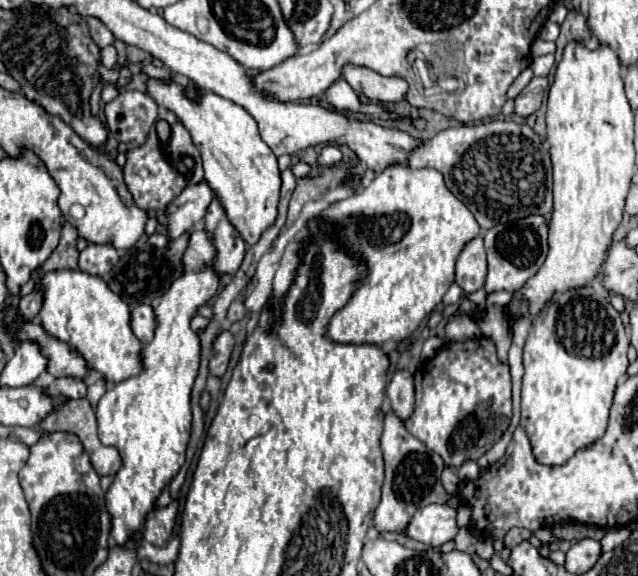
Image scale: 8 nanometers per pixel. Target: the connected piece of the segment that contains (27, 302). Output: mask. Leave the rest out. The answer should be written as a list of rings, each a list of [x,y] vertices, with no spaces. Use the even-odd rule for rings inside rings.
[[[35,286],[35,290],[33,290],[29,296],[21,298],[21,302],[19,302],[21,318],[35,320],[35,316],[37,316],[37,312],[39,312],[39,308],[41,308],[41,292],[39,292],[39,288]]]

